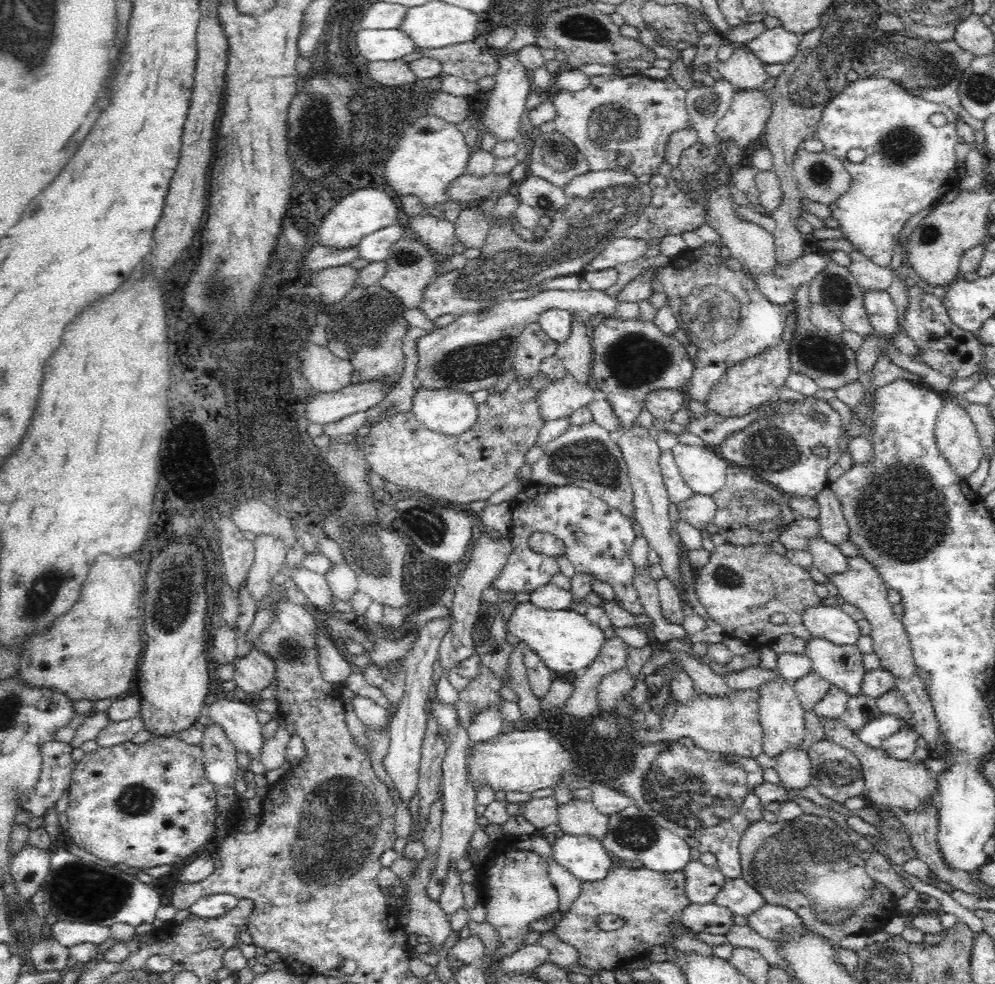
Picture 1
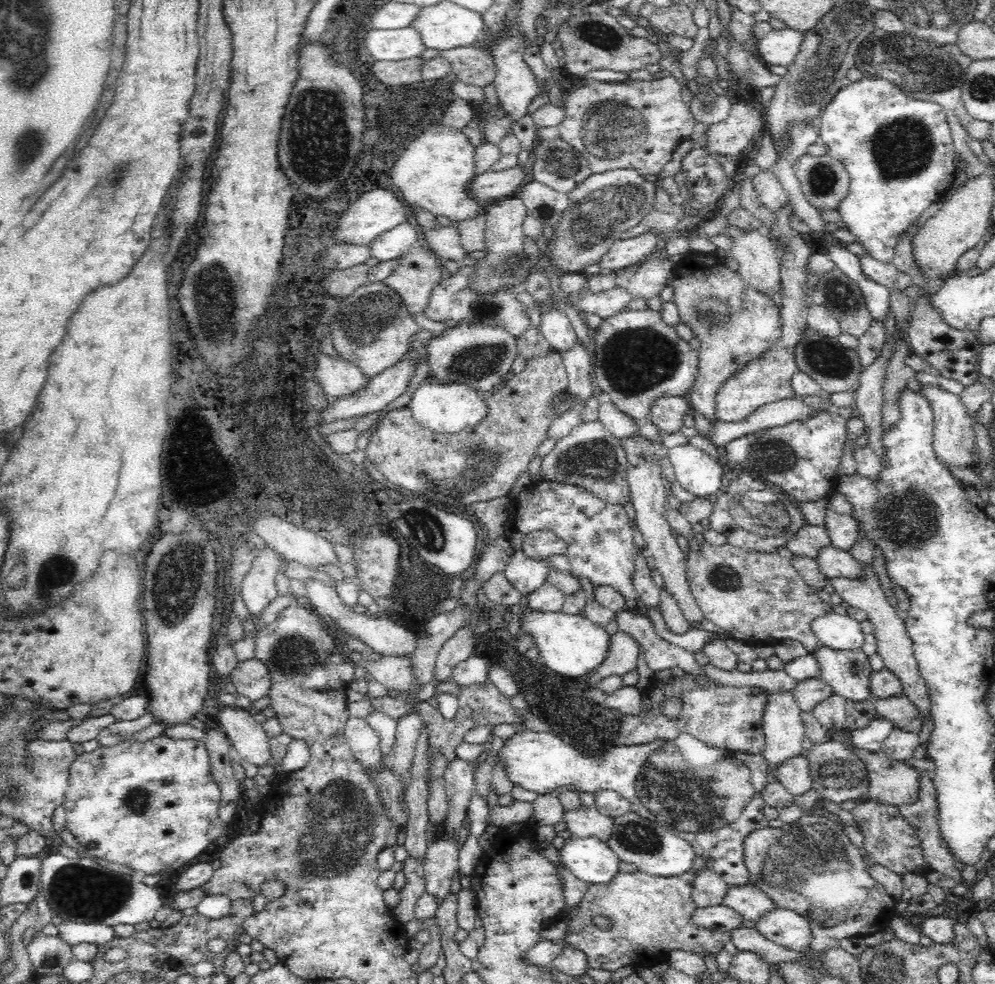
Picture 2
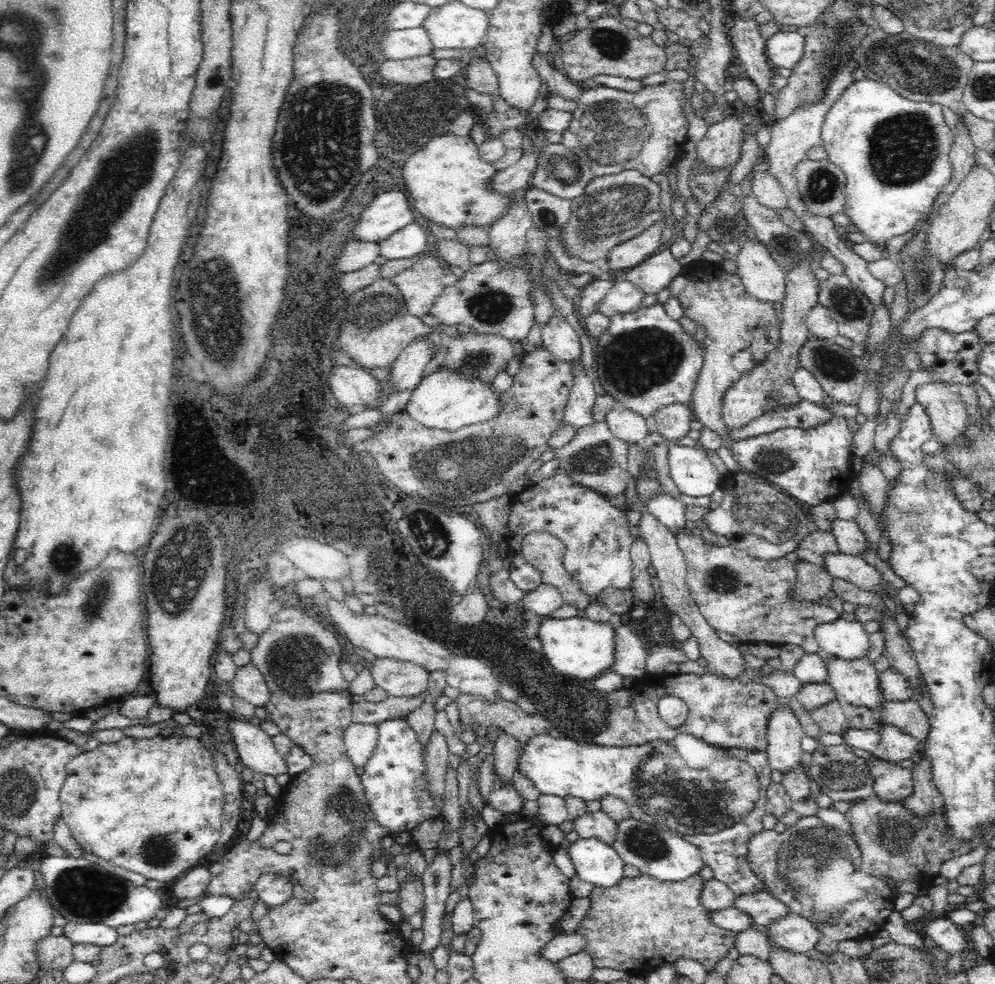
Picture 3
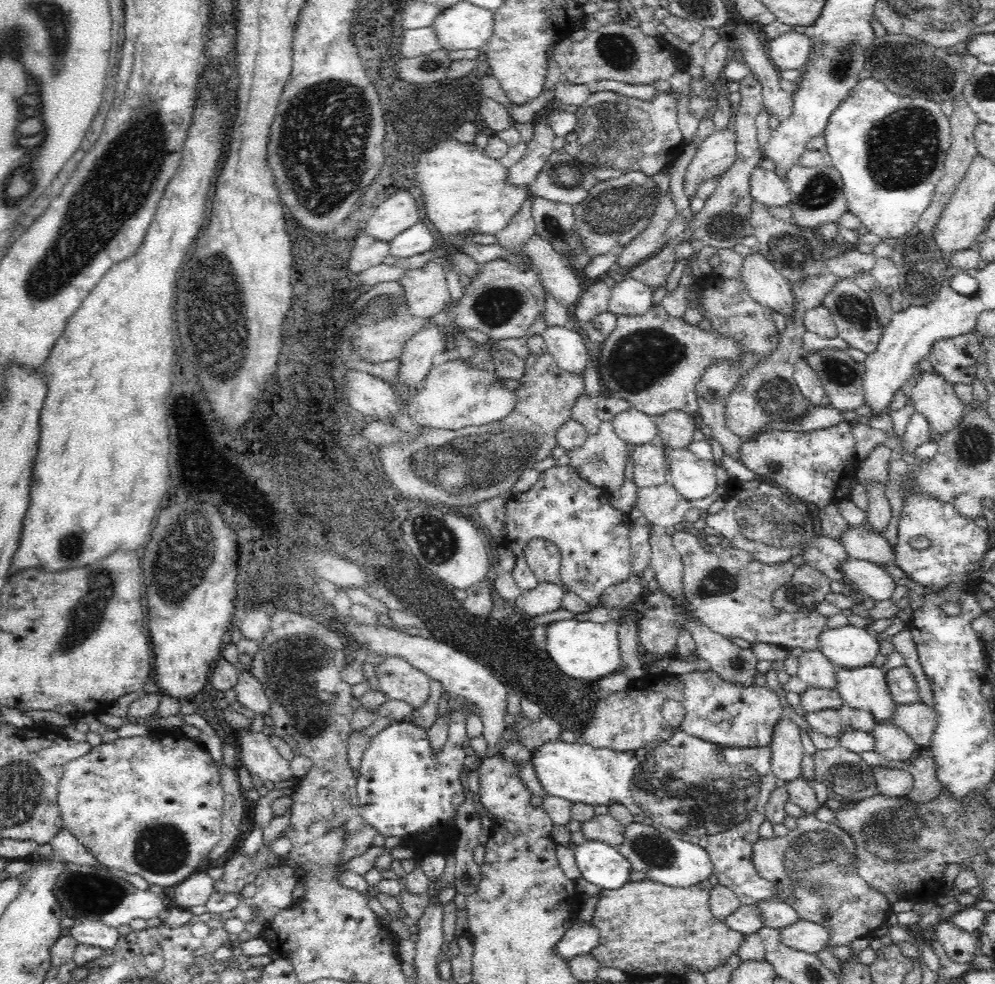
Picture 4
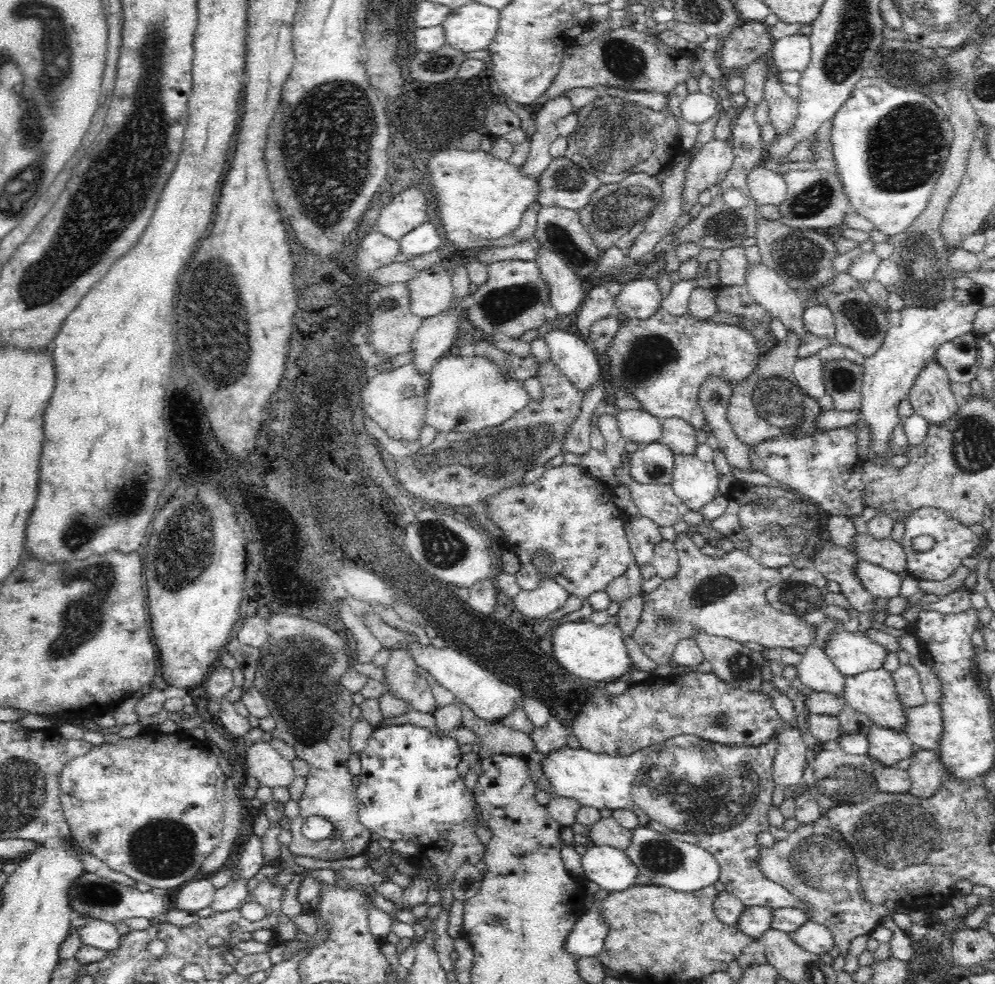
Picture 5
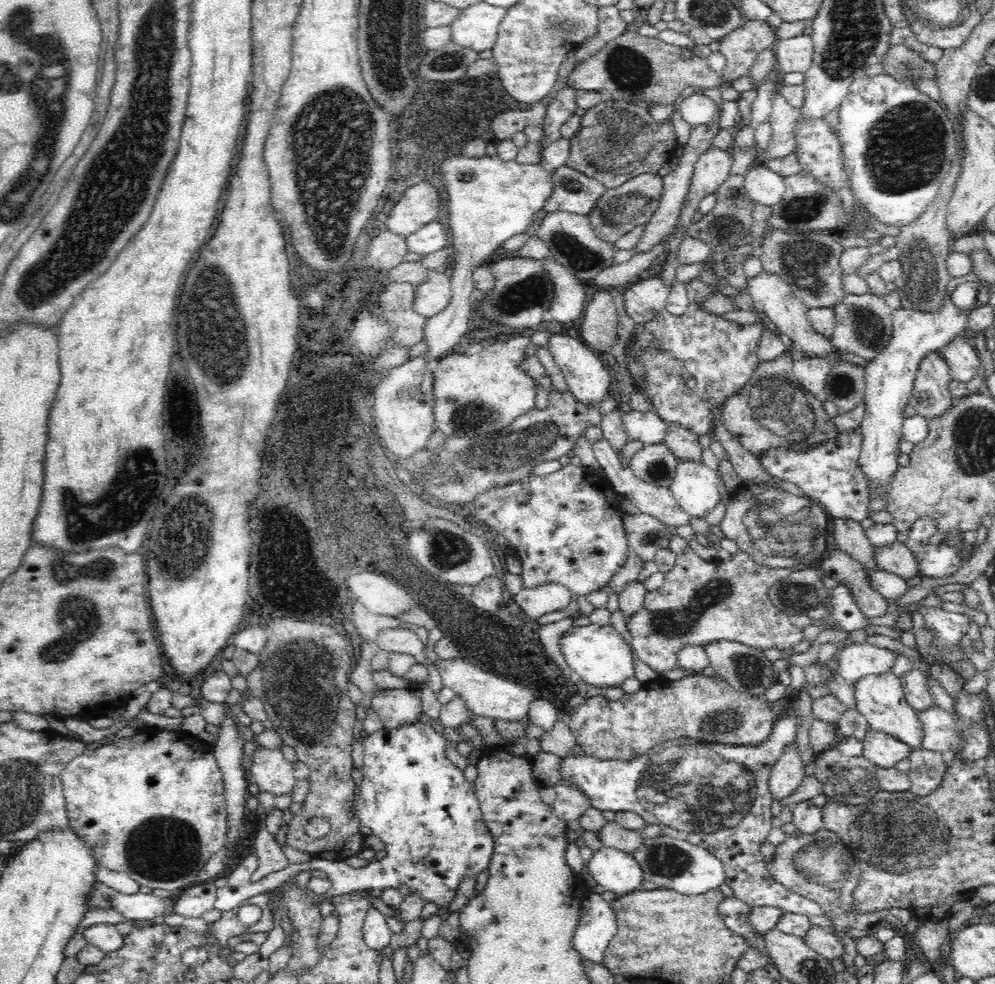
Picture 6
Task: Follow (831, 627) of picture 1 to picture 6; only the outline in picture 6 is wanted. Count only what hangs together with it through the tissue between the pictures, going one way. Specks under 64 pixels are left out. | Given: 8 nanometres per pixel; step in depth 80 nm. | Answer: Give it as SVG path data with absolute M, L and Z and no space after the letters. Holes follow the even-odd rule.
M852 642L838 651L839 676L854 686L868 675L885 675L892 670L897 655L868 642Z

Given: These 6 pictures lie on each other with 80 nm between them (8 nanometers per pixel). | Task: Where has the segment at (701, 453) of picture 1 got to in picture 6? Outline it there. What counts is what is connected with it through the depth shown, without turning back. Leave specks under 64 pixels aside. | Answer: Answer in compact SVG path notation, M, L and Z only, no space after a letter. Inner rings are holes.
M679 462L670 490L686 514L704 519L721 500L719 482L717 470L705 464Z

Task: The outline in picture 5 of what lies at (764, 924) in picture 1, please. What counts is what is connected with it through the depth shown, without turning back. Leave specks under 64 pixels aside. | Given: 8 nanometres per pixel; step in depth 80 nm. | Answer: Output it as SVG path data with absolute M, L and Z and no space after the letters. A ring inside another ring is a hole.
M813 921L802 924L799 930L790 934L790 939L798 947L818 956L828 954L835 946L834 938L826 926Z

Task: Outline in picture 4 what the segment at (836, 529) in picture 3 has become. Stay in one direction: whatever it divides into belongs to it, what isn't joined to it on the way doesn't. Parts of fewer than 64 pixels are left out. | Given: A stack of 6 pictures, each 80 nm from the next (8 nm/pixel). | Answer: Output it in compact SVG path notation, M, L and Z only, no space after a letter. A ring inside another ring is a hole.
M850 525L839 542L849 558L867 560L880 566L893 564L897 547L892 548L882 535Z

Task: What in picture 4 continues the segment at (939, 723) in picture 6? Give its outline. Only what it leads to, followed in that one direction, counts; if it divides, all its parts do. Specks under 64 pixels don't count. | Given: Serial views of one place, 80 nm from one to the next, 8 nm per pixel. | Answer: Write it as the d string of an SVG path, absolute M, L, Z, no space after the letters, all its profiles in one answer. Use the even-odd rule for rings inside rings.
M922 702L896 705L893 724L905 730L921 748L927 748L936 728L935 707Z

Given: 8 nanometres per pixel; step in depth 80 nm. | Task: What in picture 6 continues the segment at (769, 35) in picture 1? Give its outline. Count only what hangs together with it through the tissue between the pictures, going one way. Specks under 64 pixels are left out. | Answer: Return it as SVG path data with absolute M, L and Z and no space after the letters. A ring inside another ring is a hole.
M810 35L795 36L774 44L776 66L781 74L799 72L806 75L813 64L814 45Z

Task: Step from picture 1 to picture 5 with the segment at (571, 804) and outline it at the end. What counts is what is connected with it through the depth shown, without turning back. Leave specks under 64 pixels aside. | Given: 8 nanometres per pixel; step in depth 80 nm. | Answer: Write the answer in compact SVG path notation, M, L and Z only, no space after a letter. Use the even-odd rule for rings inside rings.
M600 817L587 829L590 840L596 846L606 845L624 851L633 838L632 831L624 828L614 817Z

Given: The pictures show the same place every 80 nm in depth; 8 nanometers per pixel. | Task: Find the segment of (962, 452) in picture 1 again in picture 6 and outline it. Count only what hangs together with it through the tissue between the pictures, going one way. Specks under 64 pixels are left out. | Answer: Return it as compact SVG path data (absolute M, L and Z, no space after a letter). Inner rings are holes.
M942 350L928 352L919 362L912 389L910 407L927 420L946 413L954 398L949 392L951 372Z

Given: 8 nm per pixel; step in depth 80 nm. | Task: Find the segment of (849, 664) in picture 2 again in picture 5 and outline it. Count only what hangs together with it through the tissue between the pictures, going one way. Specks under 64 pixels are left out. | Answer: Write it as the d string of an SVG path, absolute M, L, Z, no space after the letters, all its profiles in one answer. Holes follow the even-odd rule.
M884 667L861 672L858 676L846 677L846 686L842 697L846 704L868 715L874 726L888 727L895 731L904 731L907 734L907 730L905 730L906 706L898 698L893 673L884 669Z

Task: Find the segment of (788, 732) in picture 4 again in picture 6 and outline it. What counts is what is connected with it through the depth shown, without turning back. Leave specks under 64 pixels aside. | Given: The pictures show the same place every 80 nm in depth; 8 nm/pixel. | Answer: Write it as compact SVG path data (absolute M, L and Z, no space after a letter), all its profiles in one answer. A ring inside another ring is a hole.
M790 746L777 758L770 772L768 784L772 800L786 800L805 777L804 760L798 747Z

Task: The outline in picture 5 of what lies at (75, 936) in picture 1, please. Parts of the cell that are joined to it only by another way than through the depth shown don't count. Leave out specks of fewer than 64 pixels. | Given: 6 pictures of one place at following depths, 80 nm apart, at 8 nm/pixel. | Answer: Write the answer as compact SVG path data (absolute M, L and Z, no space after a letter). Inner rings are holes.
M90 920L82 928L78 928L78 934L83 945L104 952L111 952L120 946L121 935L117 932L114 925L102 920Z

